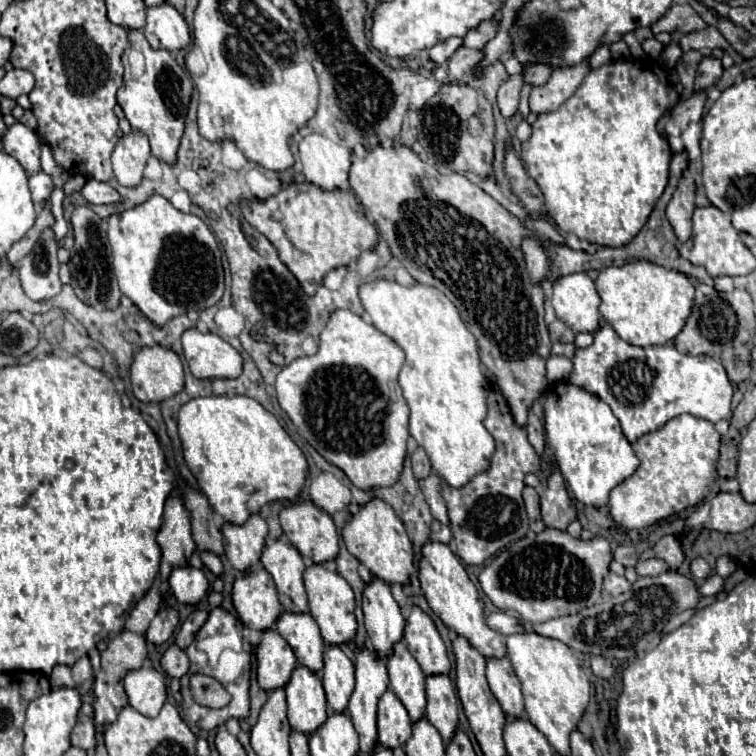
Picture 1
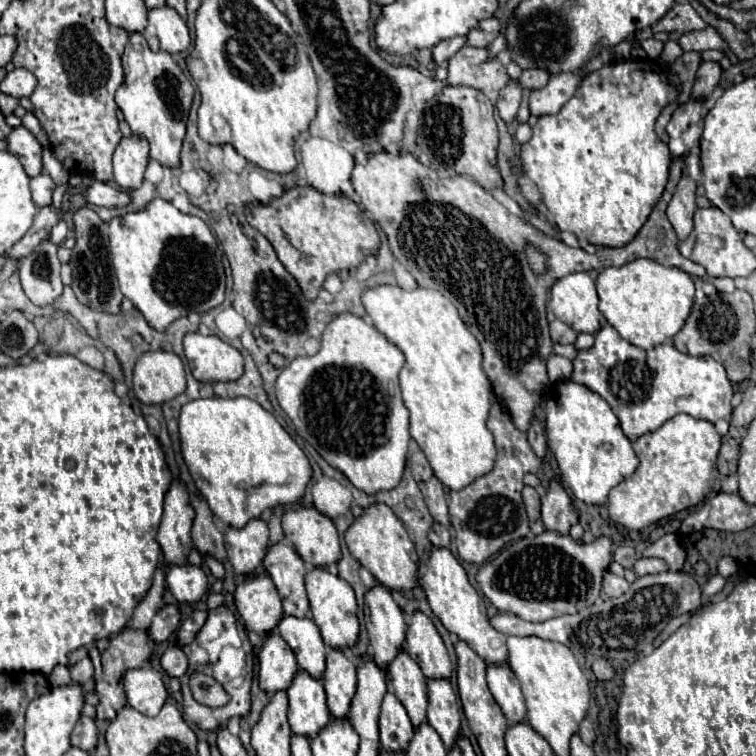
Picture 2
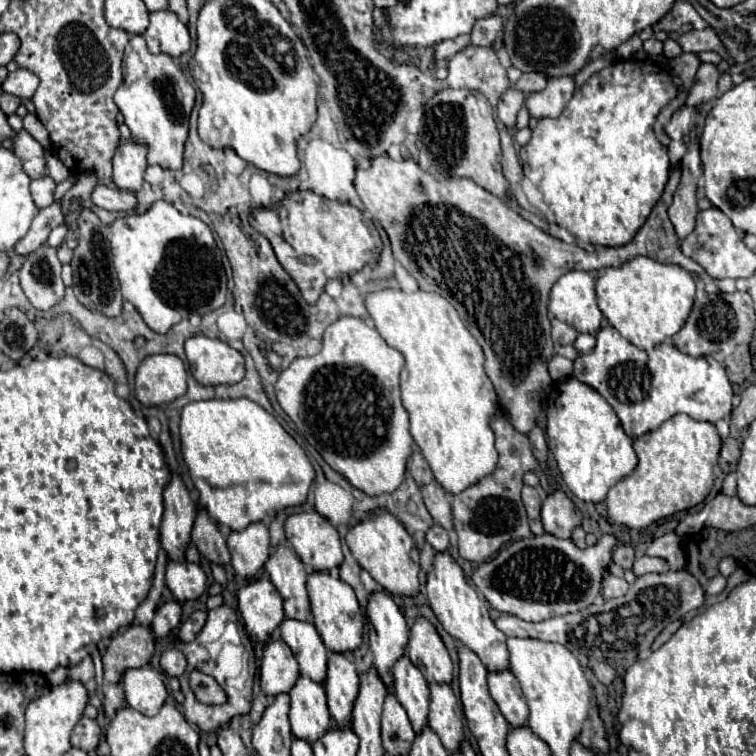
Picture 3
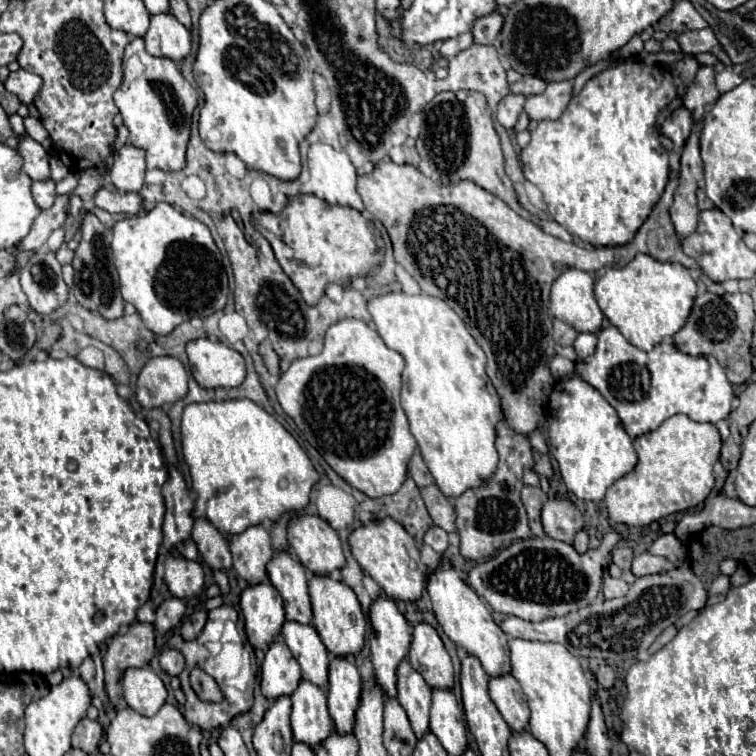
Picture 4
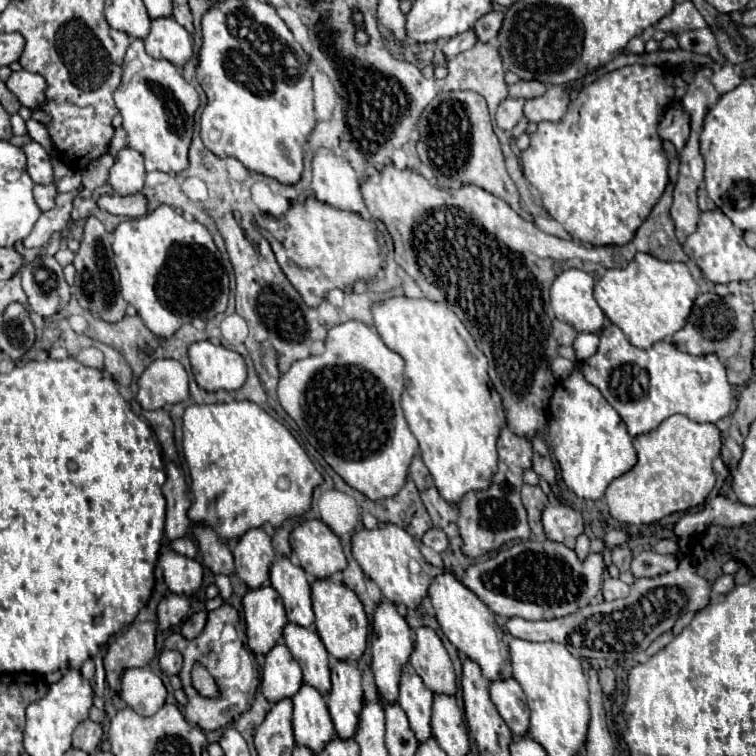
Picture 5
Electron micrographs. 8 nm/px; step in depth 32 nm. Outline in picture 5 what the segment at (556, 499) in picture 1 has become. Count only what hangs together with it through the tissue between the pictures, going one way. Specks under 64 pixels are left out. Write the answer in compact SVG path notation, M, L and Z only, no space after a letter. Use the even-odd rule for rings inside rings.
M550 502L542 512L546 538L574 548L576 536L584 532L584 520L578 510L566 502Z

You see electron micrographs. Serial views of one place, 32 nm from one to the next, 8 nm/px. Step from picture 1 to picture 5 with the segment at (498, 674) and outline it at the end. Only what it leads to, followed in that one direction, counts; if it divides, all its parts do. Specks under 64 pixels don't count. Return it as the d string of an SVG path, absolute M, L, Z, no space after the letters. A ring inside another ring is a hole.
M514 678L490 682L490 698L504 722L508 724L508 728L516 736L524 736L528 732L530 710L520 684Z

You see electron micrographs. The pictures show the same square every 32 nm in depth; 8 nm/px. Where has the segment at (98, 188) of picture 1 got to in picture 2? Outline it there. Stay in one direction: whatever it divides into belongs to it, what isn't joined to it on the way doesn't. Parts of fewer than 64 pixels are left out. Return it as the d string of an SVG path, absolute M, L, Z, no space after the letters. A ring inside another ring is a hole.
M94 180L86 192L84 192L86 200L90 204L96 204L96 206L126 206L130 202L130 198L124 194L124 192L118 192L116 188L104 184L104 182L98 182Z

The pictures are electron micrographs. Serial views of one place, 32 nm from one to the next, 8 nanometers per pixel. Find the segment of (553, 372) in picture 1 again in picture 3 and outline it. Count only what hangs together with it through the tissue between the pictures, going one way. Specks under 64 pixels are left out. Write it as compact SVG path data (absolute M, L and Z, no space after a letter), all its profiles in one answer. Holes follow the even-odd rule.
M552 356L552 360L548 362L548 372L554 382L568 380L572 376L572 362L564 356Z

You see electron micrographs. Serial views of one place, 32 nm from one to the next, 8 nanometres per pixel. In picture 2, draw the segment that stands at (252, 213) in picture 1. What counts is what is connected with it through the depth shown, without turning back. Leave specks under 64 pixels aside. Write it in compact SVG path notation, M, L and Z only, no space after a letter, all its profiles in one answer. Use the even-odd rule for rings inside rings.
M312 186L286 188L282 196L268 204L248 204L246 220L270 240L280 262L298 280L308 300L316 298L328 274L358 266L364 256L376 254L380 246L374 224L364 218L364 212L352 198L328 196Z

